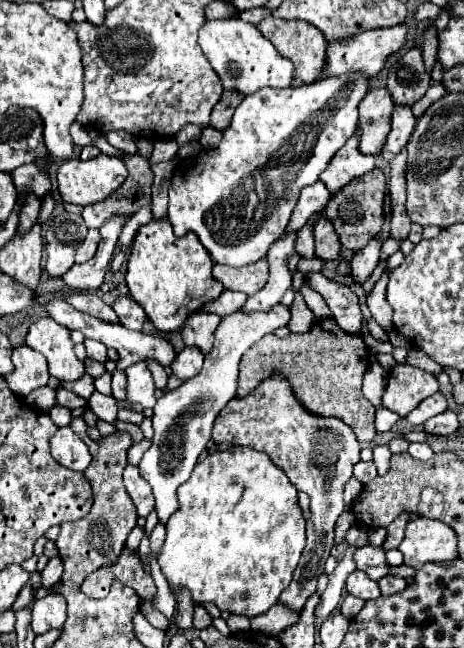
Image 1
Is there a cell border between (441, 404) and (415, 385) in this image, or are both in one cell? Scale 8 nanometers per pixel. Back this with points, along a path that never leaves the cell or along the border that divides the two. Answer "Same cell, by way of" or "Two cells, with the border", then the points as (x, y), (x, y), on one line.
Two cells, with the border (405, 418), (421, 401), (442, 391)

